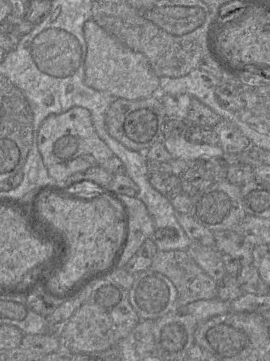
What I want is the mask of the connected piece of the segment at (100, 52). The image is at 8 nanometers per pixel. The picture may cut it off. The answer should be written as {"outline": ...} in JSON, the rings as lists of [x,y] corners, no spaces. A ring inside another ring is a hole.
{"outline":[[[93,19],[85,22],[83,33],[87,44],[84,78],[86,85],[116,98],[128,100],[158,95],[160,77],[152,70],[145,55],[125,46]]]}

